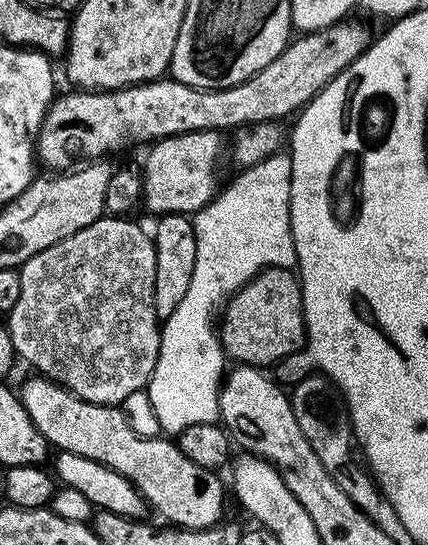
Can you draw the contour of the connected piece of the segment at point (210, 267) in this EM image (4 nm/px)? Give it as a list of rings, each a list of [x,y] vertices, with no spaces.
[[[288,153],[272,154],[259,164],[244,167],[240,173],[226,190],[224,187],[200,212],[192,215],[195,228],[195,273],[191,276],[187,296],[179,300],[179,308],[175,308],[175,312],[171,312],[171,316],[164,319],[161,326],[161,347],[153,369],[153,378],[147,387],[147,395],[149,394],[149,406],[153,409],[158,424],[169,436],[181,435],[192,425],[211,425],[221,417],[219,396],[227,355],[221,348],[219,334],[215,329],[213,309],[217,305],[218,309],[228,302],[262,270],[271,266],[297,266],[297,253],[289,223],[289,197],[293,173]]]

